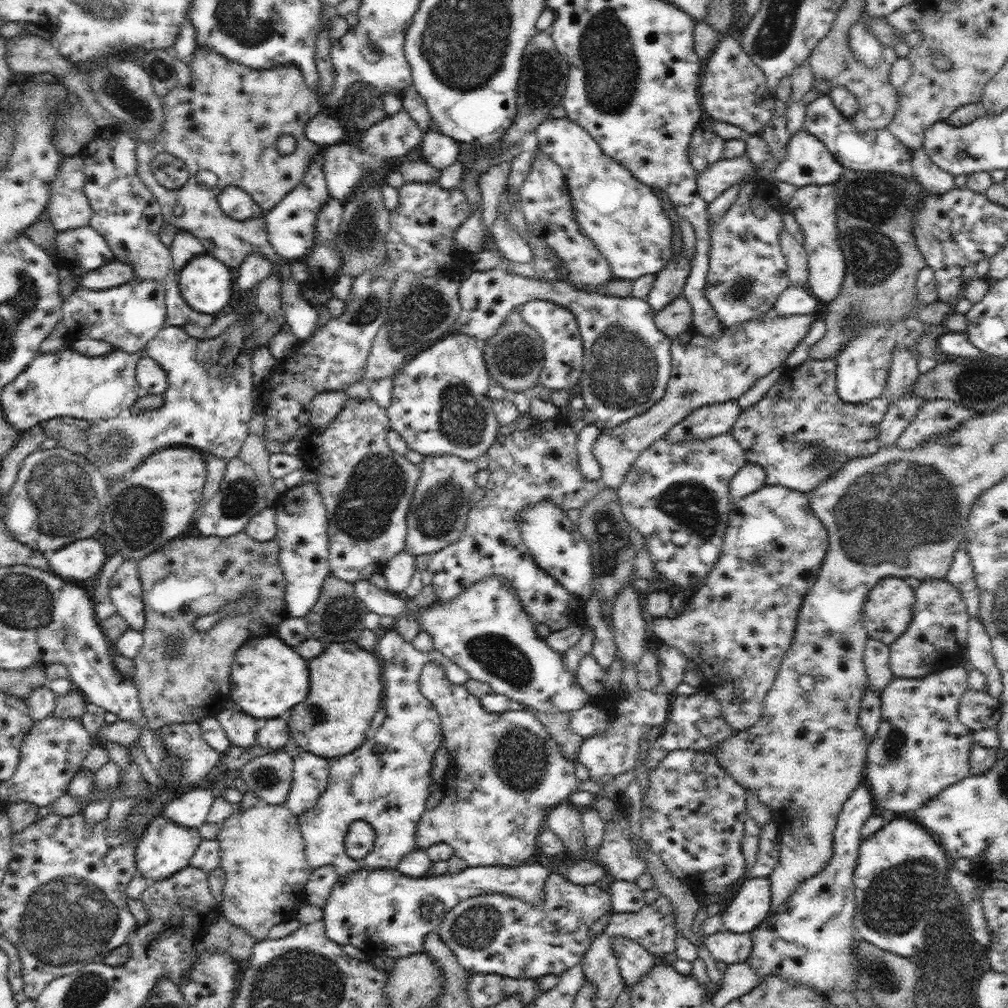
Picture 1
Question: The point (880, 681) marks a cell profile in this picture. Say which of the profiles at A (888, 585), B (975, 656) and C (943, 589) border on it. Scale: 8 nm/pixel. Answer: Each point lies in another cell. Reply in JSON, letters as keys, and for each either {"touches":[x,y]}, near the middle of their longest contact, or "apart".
{"A":{"touches":[879,640]},"B":"apart","C":{"touches":[889,662]}}

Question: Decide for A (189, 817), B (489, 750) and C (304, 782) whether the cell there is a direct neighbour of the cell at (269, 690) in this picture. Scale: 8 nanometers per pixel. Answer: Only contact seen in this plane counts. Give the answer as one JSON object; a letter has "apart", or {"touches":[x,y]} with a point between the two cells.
{"A":"apart","B":"apart","C":"apart"}

